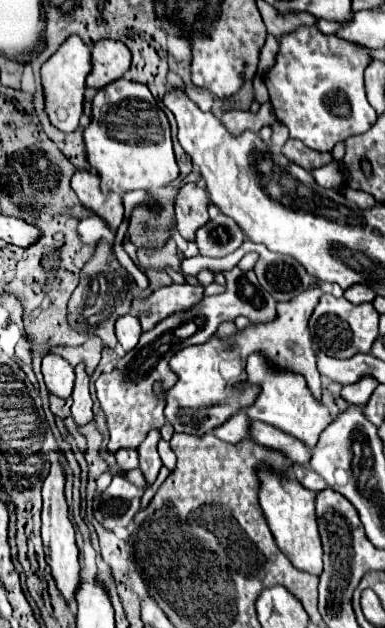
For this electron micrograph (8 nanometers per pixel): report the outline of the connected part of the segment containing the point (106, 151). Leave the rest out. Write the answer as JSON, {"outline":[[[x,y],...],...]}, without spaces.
{"outline":[[[121,78],[117,84],[97,90],[93,98],[93,120],[83,136],[89,164],[99,172],[103,190],[125,194],[139,188],[163,188],[179,176],[169,120],[145,84]]]}

